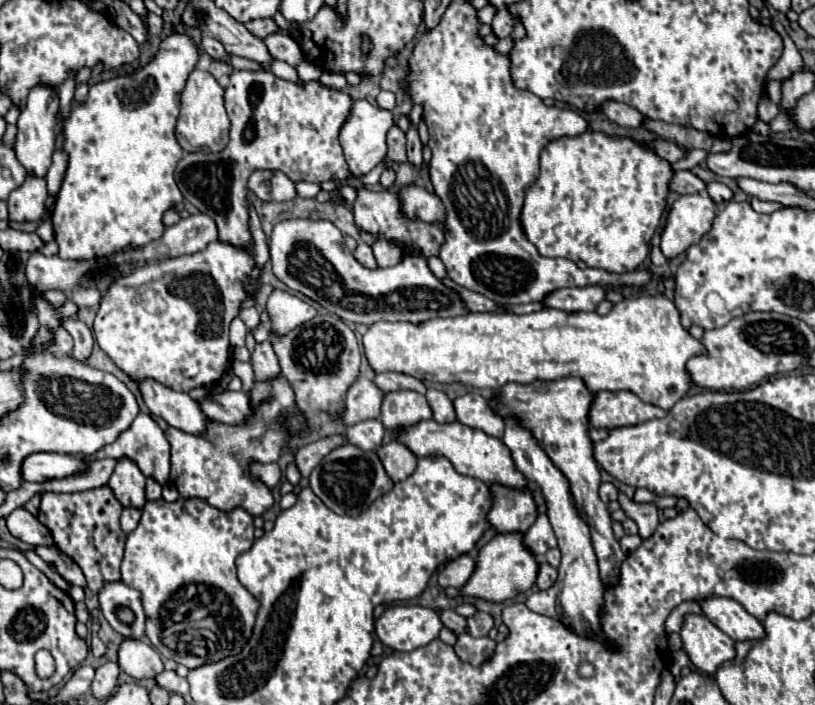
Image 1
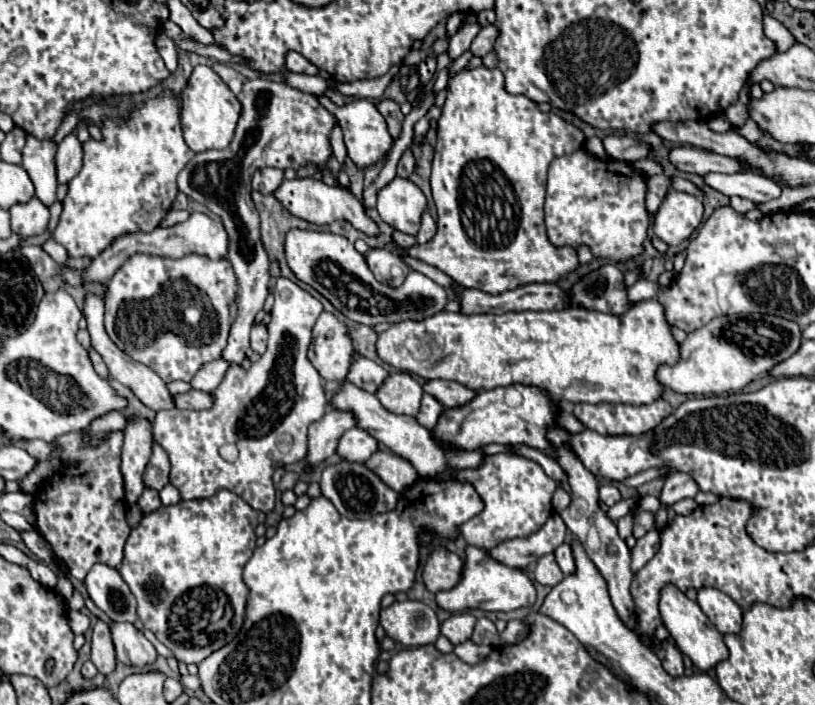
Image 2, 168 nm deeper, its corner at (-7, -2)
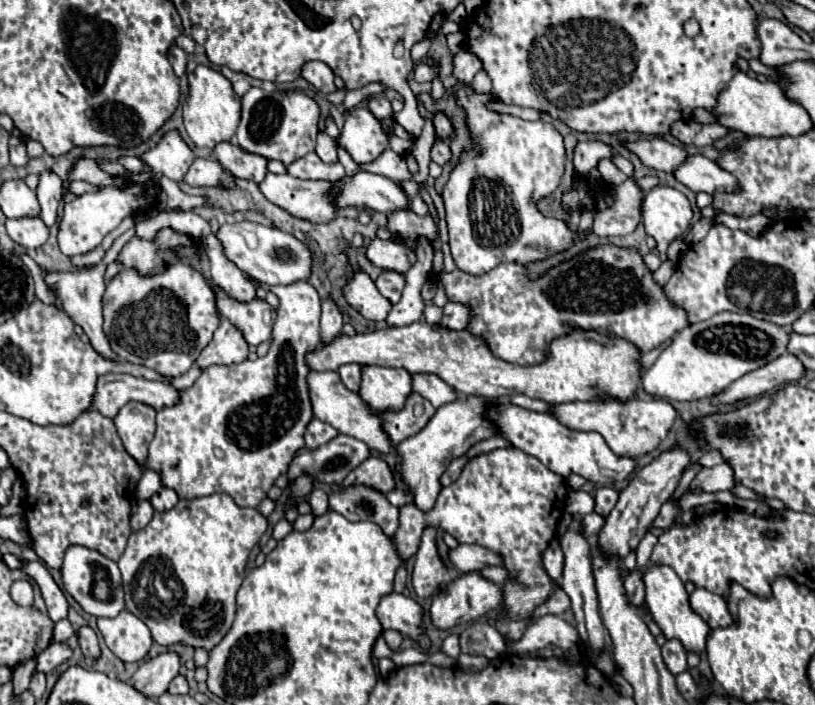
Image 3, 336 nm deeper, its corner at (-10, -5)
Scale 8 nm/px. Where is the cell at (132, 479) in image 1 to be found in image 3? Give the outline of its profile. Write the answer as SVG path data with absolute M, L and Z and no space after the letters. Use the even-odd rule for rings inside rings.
M143 402L125 404L113 418L125 450L141 464L155 434L155 408Z

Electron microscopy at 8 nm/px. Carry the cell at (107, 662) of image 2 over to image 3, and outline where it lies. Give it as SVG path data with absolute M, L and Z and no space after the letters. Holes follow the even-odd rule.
M81 626L77 630L77 638L79 638L79 646L81 646L81 652L85 656L91 656L91 658L99 658L99 642L97 642L97 634L89 628L89 626Z

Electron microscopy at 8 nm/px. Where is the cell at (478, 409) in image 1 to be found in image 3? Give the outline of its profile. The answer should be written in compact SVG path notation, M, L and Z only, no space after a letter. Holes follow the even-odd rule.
M413 374L413 390L429 400L435 408L457 400L457 392L435 374Z

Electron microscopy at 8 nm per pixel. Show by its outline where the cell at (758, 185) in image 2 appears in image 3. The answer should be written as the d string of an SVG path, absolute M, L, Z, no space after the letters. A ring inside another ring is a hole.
M689 154L675 168L673 176L693 192L733 192L733 176L701 154Z

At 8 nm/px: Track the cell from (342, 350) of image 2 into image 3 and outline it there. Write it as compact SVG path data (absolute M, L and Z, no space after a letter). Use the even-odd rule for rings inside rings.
M331 296L323 298L321 302L323 308L323 316L321 316L321 340L327 344L329 340L337 338L343 330L343 320L341 320L341 312L335 304L335 300Z

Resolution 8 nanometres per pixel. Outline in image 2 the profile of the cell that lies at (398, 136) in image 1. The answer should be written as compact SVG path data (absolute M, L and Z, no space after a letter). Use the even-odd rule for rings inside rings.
M380 101L378 103L378 109L380 109L380 113L384 115L384 119L388 123L390 135L394 139L398 139L400 137L400 131L402 131L402 123L404 123L404 115L402 115L398 103L394 103L394 101Z

